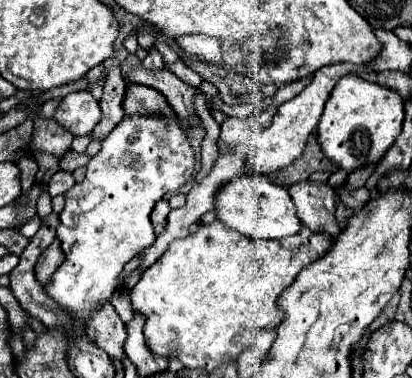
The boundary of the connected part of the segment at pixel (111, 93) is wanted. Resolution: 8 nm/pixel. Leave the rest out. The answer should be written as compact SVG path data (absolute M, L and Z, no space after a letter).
M114 65L108 69L106 79L104 79L104 93L100 99L102 119L92 131L92 139L106 137L124 119L124 109L122 109L124 93L126 93L126 83L124 83L122 71L118 65Z

